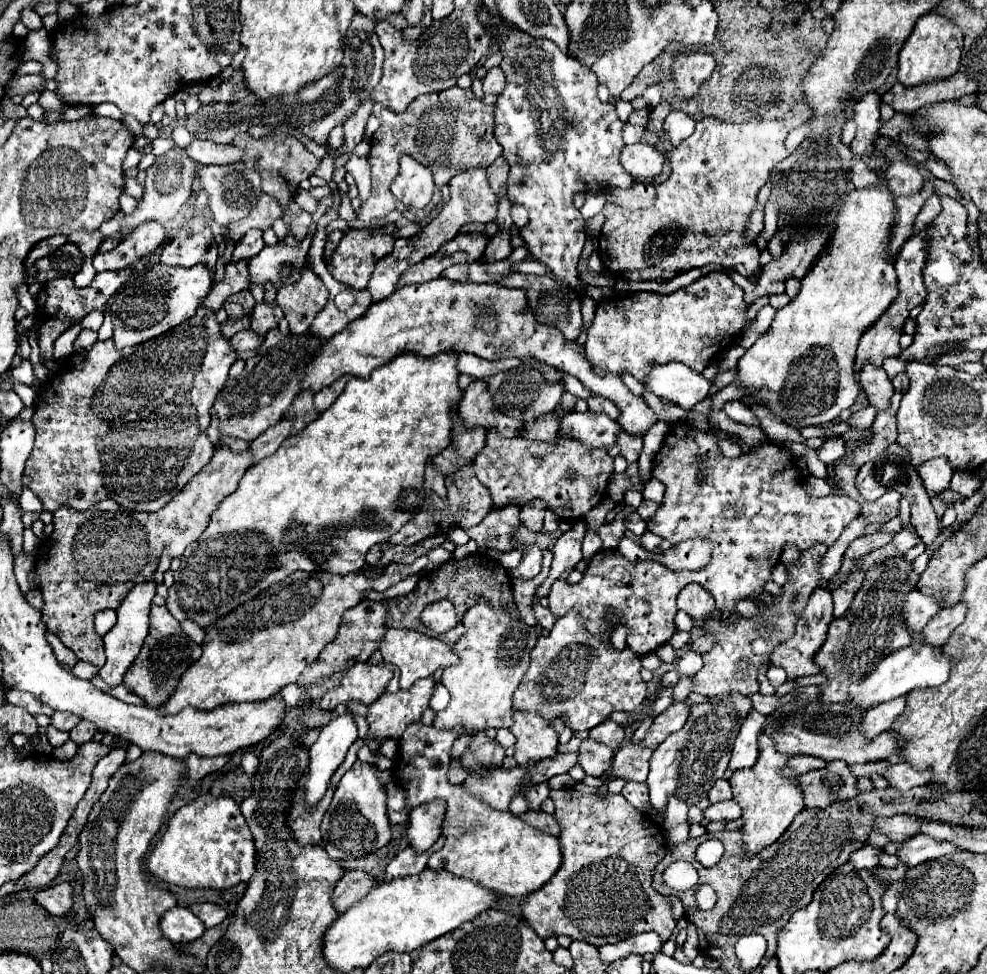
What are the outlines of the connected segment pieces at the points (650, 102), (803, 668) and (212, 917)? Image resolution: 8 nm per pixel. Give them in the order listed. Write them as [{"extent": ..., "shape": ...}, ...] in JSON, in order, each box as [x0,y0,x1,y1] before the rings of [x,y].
[{"extent":[643,82,663,110],"shape":[[[663,82],[661,84],[655,84],[655,86],[649,86],[645,92],[643,92],[643,98],[647,100],[647,108],[653,110],[659,102],[661,102],[661,90],[663,90]]]},{"extent":[771,588,833,680],"shape":[[[817,588],[813,590],[813,594],[809,596],[809,602],[801,614],[801,618],[797,620],[795,626],[795,634],[791,638],[787,638],[783,644],[779,644],[773,654],[771,654],[771,664],[773,666],[781,666],[787,670],[789,680],[795,678],[803,678],[803,676],[815,676],[821,672],[821,668],[815,664],[815,654],[819,652],[819,648],[823,646],[825,638],[827,638],[827,628],[829,622],[833,620],[833,598],[831,592],[825,588]]]},{"extent":[191,904,227,928],"shape":[[[193,904],[191,906],[191,912],[207,926],[207,928],[213,928],[217,924],[221,924],[225,918],[227,918],[227,910],[217,906],[217,904]]]}]

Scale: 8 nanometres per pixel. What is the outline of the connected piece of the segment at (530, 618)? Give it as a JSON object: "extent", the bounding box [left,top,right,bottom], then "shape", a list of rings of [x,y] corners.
{"extent":[511,548,553,626],"shape":[[[547,548],[543,549],[542,553],[543,560],[541,564],[541,571],[535,578],[530,580],[514,578],[511,581],[515,604],[522,619],[529,626],[537,625],[532,609],[533,602],[535,600],[535,590],[537,589],[537,586],[539,586],[539,584],[548,577],[553,559],[551,550]]]}

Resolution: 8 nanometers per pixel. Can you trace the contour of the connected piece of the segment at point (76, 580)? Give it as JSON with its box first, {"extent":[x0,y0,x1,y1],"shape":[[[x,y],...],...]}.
{"extent":[35,448,251,666],"shape":[[[215,448],[215,454],[211,462],[191,478],[191,482],[161,510],[157,512],[129,512],[123,506],[119,506],[113,500],[101,500],[95,506],[91,506],[85,512],[73,510],[69,506],[61,506],[53,512],[53,532],[37,548],[37,560],[35,570],[39,574],[39,590],[43,594],[43,618],[47,622],[47,628],[67,646],[75,652],[79,660],[91,662],[95,666],[105,664],[105,652],[103,652],[103,640],[95,630],[95,614],[107,608],[119,608],[121,600],[131,592],[131,588],[139,582],[147,582],[153,578],[157,562],[163,554],[163,548],[171,558],[181,558],[185,548],[195,542],[203,530],[207,528],[211,514],[217,510],[217,506],[237,490],[239,480],[243,478],[245,470],[251,466],[251,454],[245,450],[243,454],[235,454],[229,448]]]}

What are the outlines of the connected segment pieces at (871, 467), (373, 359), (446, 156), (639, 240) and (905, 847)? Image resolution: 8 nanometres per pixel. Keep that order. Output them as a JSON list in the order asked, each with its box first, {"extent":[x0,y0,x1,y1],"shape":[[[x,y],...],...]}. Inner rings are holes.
[{"extent":[857,442,937,546],"shape":[[[897,442],[895,444],[891,444],[881,456],[877,456],[875,460],[871,460],[871,462],[867,462],[865,466],[861,466],[861,470],[859,470],[859,474],[857,474],[857,490],[861,492],[861,496],[865,498],[865,500],[875,500],[875,486],[887,486],[887,488],[891,488],[891,490],[897,490],[901,496],[905,496],[907,498],[907,502],[909,502],[909,506],[911,506],[911,524],[913,524],[913,528],[917,530],[917,534],[921,536],[921,540],[923,540],[923,544],[927,546],[927,544],[931,544],[935,538],[937,538],[937,514],[935,514],[935,510],[933,510],[933,506],[931,506],[931,500],[929,500],[929,496],[927,496],[927,490],[925,490],[925,486],[923,486],[923,480],[919,478],[919,474],[917,474],[917,470],[915,470],[915,466],[911,466],[911,458],[909,458],[909,452],[903,448],[903,446],[899,446]]]},{"extent":[301,278,657,434],"shape":[[[437,278],[425,284],[411,284],[395,290],[385,300],[369,306],[369,310],[361,318],[349,322],[345,330],[323,342],[321,350],[317,352],[317,358],[309,362],[301,378],[301,390],[319,392],[321,388],[331,386],[345,374],[367,380],[375,368],[387,364],[401,352],[435,356],[441,350],[455,350],[459,354],[469,352],[485,360],[533,356],[567,374],[577,376],[585,388],[615,402],[621,410],[619,426],[623,430],[631,434],[645,434],[657,422],[655,412],[645,404],[643,398],[633,396],[619,376],[599,376],[593,372],[585,358],[585,348],[581,344],[567,340],[553,326],[539,324],[535,314],[527,306],[525,290],[507,288],[495,282],[461,284],[449,278]],[[483,312],[491,312],[497,320],[497,330],[493,334],[487,334],[477,328],[477,322],[483,316]]]},{"extent":[357,86,501,222],"shape":[[[453,86],[441,94],[425,94],[417,98],[417,102],[409,104],[403,114],[391,112],[383,104],[375,102],[373,114],[379,118],[381,126],[371,138],[371,196],[365,204],[361,204],[357,218],[363,222],[371,222],[375,218],[385,218],[391,210],[411,211],[417,215],[418,221],[424,221],[421,213],[424,208],[409,208],[403,202],[397,202],[389,190],[391,180],[397,176],[399,156],[409,152],[418,162],[428,166],[435,178],[435,196],[433,204],[441,198],[441,188],[459,172],[469,168],[487,168],[501,156],[499,142],[493,142],[493,106],[483,104],[481,98],[473,94],[473,90],[463,90]]]},{"extent":[597,118,789,282],"shape":[[[705,118],[701,122],[697,122],[695,126],[695,132],[685,140],[681,142],[681,146],[677,150],[671,150],[669,154],[669,162],[671,162],[671,176],[663,182],[659,182],[655,188],[657,188],[657,200],[655,204],[649,208],[649,210],[627,210],[627,208],[621,208],[621,206],[615,206],[615,204],[605,204],[601,214],[605,216],[605,224],[603,224],[603,230],[601,230],[601,236],[599,236],[599,248],[597,248],[597,254],[605,266],[607,272],[611,272],[613,276],[621,276],[625,280],[647,280],[647,282],[669,282],[673,280],[675,276],[691,270],[691,268],[701,268],[701,266],[707,266],[707,264],[719,264],[719,266],[727,266],[727,268],[733,268],[737,270],[741,276],[749,278],[753,274],[759,274],[759,254],[761,250],[755,246],[755,244],[749,244],[749,240],[745,238],[745,222],[753,210],[753,206],[757,204],[757,194],[759,190],[763,188],[763,184],[769,180],[769,172],[775,164],[779,164],[781,160],[785,160],[789,156],[787,148],[785,148],[785,138],[787,134],[779,134],[781,130],[781,122],[777,120],[753,120],[753,122],[745,122],[745,124],[725,124],[721,120],[711,120],[711,118]]]},{"extent":[897,834,961,868],"shape":[[[915,834],[911,838],[907,838],[899,848],[897,848],[897,858],[903,866],[913,868],[925,860],[933,860],[945,854],[953,854],[959,852],[961,848],[949,846],[947,842],[933,842],[933,838],[925,836],[925,834]]]}]

